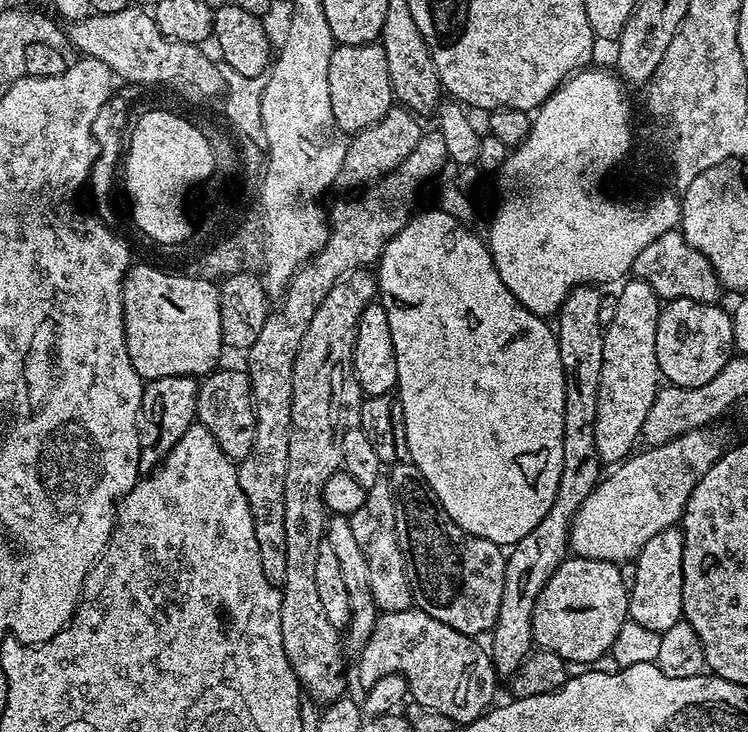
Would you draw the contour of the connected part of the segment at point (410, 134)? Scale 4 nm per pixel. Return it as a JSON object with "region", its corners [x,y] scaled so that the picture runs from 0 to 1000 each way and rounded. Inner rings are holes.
{"region":[[[527,145],[509,164],[500,167],[500,172],[489,172],[489,178],[475,182],[465,191],[463,216],[457,216],[453,250],[465,257],[476,257],[471,260],[481,260],[509,246],[537,221],[543,221],[564,184],[564,176],[556,164],[560,164],[557,154],[540,145]]]}

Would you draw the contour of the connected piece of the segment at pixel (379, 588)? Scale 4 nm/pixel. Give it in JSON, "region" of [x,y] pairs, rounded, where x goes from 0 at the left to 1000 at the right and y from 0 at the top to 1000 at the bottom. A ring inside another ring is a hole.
{"region":[[[508,653],[503,661],[489,668],[484,691],[473,697],[468,709],[473,736],[489,757],[489,773],[495,773],[497,821],[504,832],[508,836],[531,836],[552,829],[551,794],[545,791],[545,770],[532,740],[529,682],[517,654]]]}

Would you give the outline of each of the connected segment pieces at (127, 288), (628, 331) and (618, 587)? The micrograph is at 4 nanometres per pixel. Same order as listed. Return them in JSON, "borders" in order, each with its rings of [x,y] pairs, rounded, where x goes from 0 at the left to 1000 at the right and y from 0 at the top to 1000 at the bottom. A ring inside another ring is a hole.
{"borders":[[[[178,359],[171,373],[166,376],[163,423],[168,451],[168,478],[189,519],[197,522],[229,514],[271,516],[295,496],[294,480],[301,480],[302,471],[297,454],[294,396],[287,387],[266,383],[250,374],[234,377],[233,373],[218,372],[203,361]]],[[[840,380],[825,407],[821,440],[807,448],[807,499],[803,505],[797,602],[803,630],[833,631],[857,600],[864,568],[885,529],[880,500],[880,437],[885,411],[869,385]],[[846,611],[846,612],[845,612]]],[[[765,757],[750,765],[747,773],[741,779],[741,784],[730,795],[730,801],[725,806],[725,811],[719,811],[719,822],[714,828],[714,839],[711,840],[713,876],[715,876],[726,889],[746,893],[753,902],[765,910],[769,910],[769,907],[779,907],[775,910],[787,910],[794,906],[797,900],[814,895],[818,888],[818,880],[822,877],[822,873],[826,872],[826,863],[832,858],[834,850],[841,846],[840,816],[842,813],[842,803],[837,796],[837,787],[834,792],[834,787],[829,781],[833,781],[830,772],[817,770],[809,765],[801,765],[799,762],[783,762],[782,760]]]]}

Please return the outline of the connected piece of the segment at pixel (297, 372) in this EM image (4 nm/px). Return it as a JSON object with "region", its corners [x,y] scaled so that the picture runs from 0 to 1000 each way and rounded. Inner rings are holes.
{"region":[[[477,369],[468,372],[460,377],[441,396],[441,402],[436,402],[436,407],[430,413],[430,418],[425,418],[425,423],[420,429],[420,434],[414,434],[414,445],[409,451],[409,456],[401,469],[401,477],[396,485],[393,495],[393,544],[390,545],[390,586],[388,587],[388,626],[382,637],[382,784],[380,786],[380,796],[377,799],[377,880],[382,888],[382,896],[388,899],[390,914],[396,918],[396,923],[401,928],[402,941],[408,947],[412,945],[422,956],[433,956],[432,959],[443,959],[453,956],[461,949],[460,945],[460,885],[455,881],[455,869],[457,874],[456,859],[448,858],[441,850],[441,844],[436,844],[436,833],[430,828],[425,813],[425,805],[420,796],[420,777],[425,769],[425,751],[429,743],[436,738],[436,695],[433,693],[433,665],[441,654],[441,648],[456,643],[459,635],[459,600],[469,585],[477,583],[481,577],[481,553],[484,551],[484,537],[481,534],[481,523],[473,511],[473,473],[476,471],[476,452],[481,444],[484,434],[484,423],[489,423],[489,418],[499,414],[505,404],[505,383],[501,376],[497,377],[492,369]]]}

